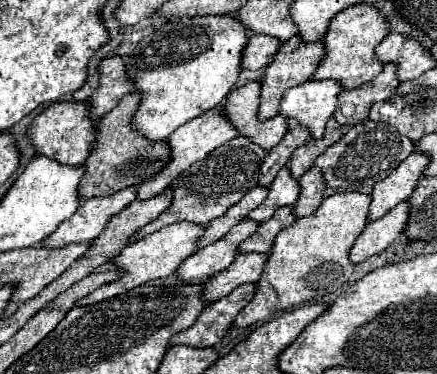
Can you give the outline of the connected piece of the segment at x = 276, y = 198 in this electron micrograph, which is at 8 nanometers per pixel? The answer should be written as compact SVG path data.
M280 169L276 179L272 181L272 185L268 187L268 197L262 205L258 205L258 209L250 211L246 219L252 219L256 223L264 223L268 221L274 211L278 207L284 207L284 205L294 205L296 199L298 199L298 193L300 193L300 185L296 179L290 177L290 169Z

